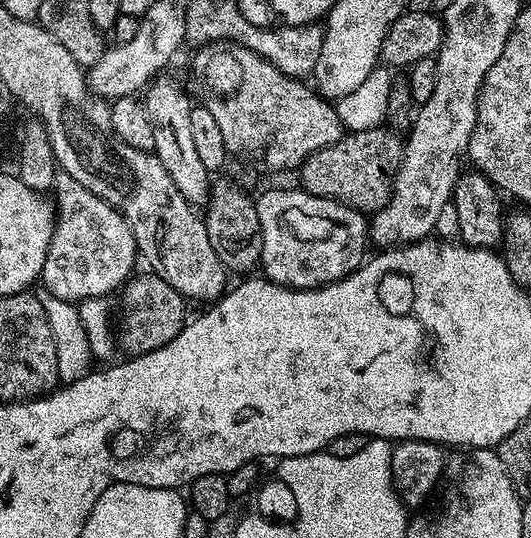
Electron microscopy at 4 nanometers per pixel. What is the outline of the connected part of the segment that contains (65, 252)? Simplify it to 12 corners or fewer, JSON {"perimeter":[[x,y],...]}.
{"perimeter":[[74,185],[55,197],[39,282],[80,304],[139,255],[125,217]]}

